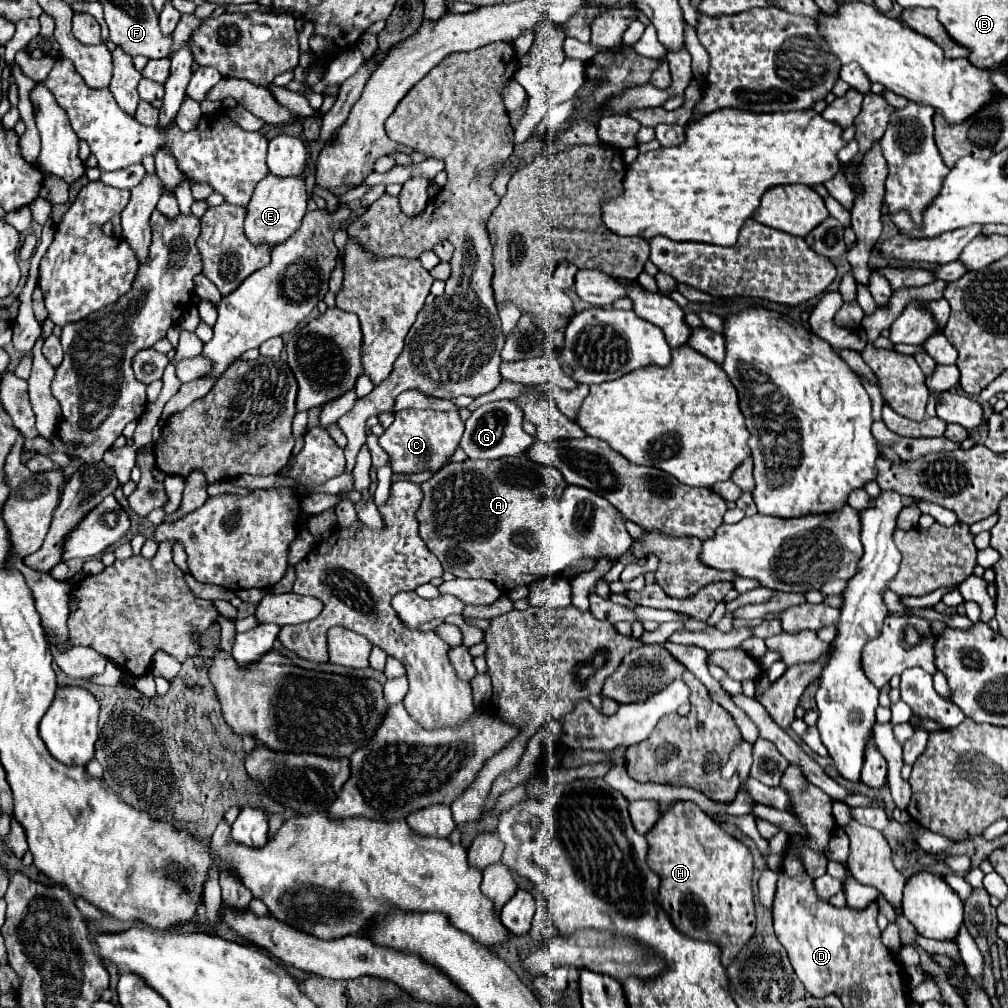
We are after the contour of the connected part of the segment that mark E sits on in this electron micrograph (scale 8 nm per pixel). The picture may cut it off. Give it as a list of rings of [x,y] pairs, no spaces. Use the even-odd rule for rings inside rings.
[[[268,175],[258,183],[258,187],[252,193],[250,205],[246,207],[246,219],[244,219],[244,233],[246,239],[254,245],[278,245],[286,241],[300,225],[302,217],[306,215],[306,185],[304,177],[276,177]]]

